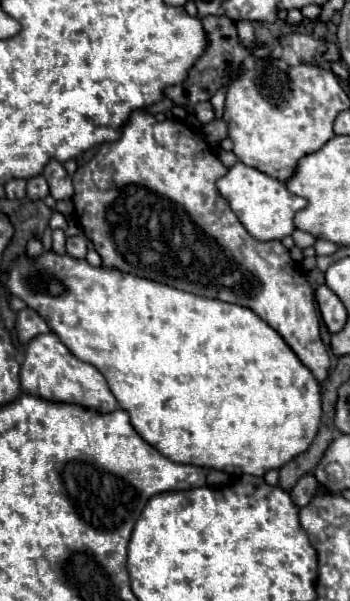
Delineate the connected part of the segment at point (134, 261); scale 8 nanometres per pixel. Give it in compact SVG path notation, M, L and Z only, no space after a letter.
M134 110L124 124L122 138L102 144L98 154L72 174L76 214L84 234L94 242L96 252L102 256L104 266L254 310L286 340L302 364L312 370L316 380L324 382L330 368L330 356L320 338L314 290L302 274L300 264L290 258L290 252L280 240L260 242L252 238L234 216L216 190L216 180L226 172L228 170L214 156L204 138L184 122L158 122L152 114Z

